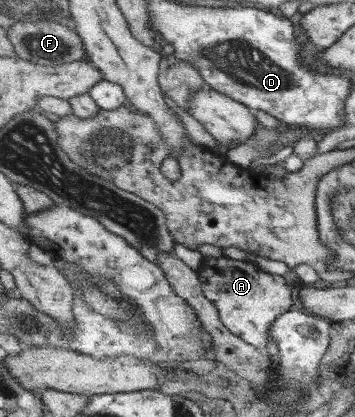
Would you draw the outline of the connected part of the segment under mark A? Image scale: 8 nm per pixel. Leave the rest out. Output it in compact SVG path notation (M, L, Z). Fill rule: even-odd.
M229 252L224 257L208 257L199 270L204 294L219 308L224 325L232 333L244 338L250 345L264 351L270 341L270 330L278 316L290 311L294 305L289 277L262 270L260 266L237 260Z

